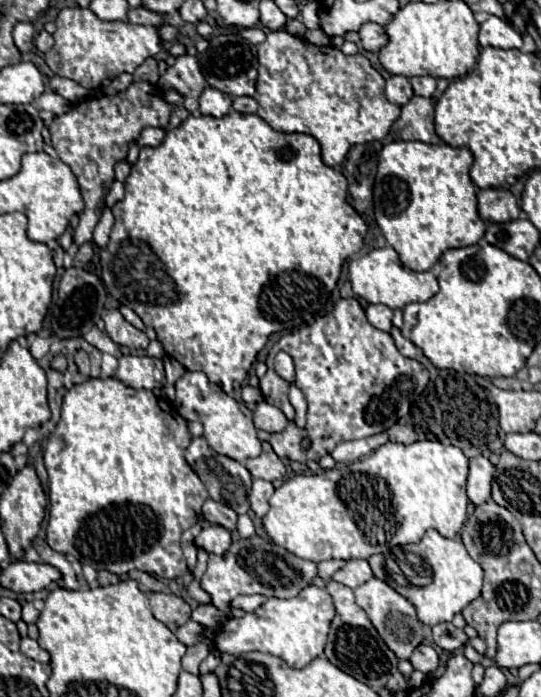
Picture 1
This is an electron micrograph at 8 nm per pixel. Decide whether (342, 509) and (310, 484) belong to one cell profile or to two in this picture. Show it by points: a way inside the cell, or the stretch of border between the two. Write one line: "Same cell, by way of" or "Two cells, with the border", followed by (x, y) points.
Same cell, by way of (328, 494)

